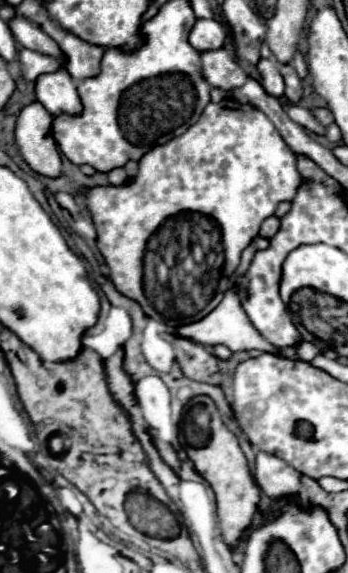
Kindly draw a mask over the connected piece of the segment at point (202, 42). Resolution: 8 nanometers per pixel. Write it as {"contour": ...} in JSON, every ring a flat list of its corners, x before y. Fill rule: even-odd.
{"contour":[[198,18,194,28,190,30,190,44,194,50,198,52,208,52,214,48,222,48,226,38,224,28,216,22,216,20,206,20,206,18]]}

